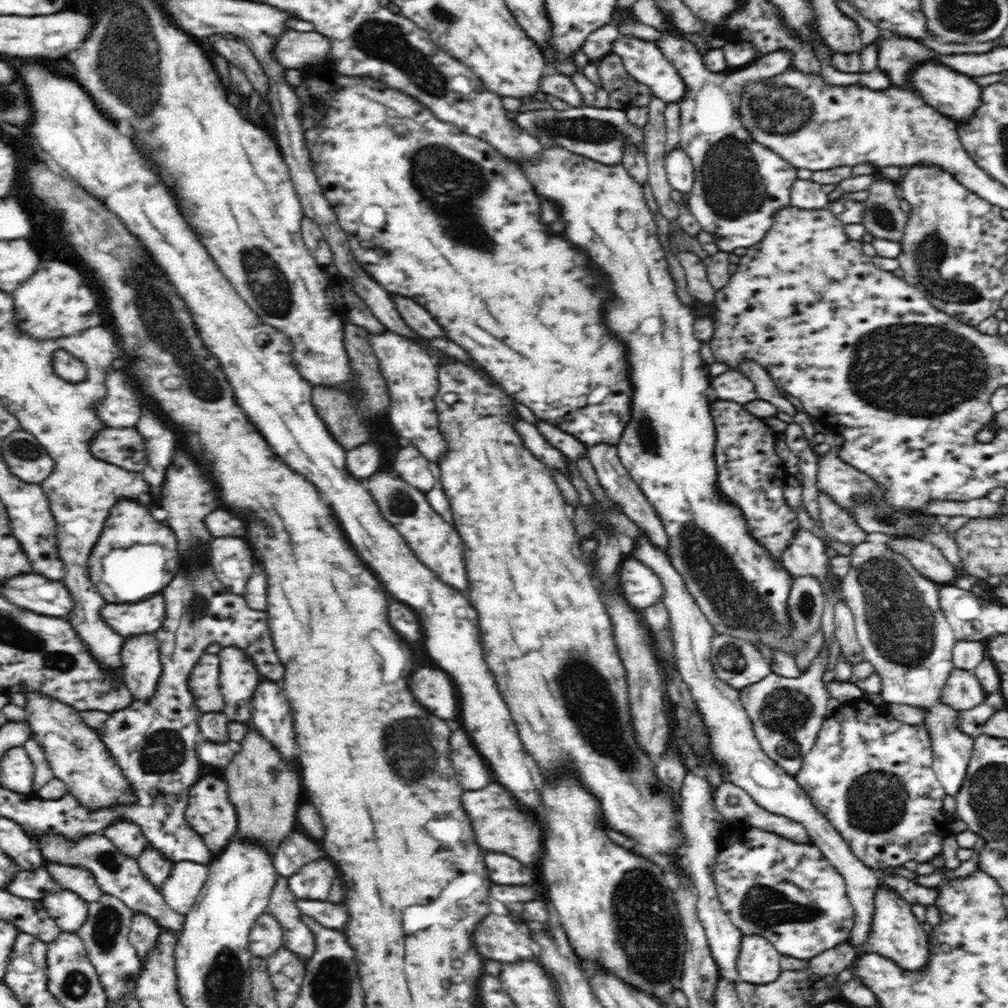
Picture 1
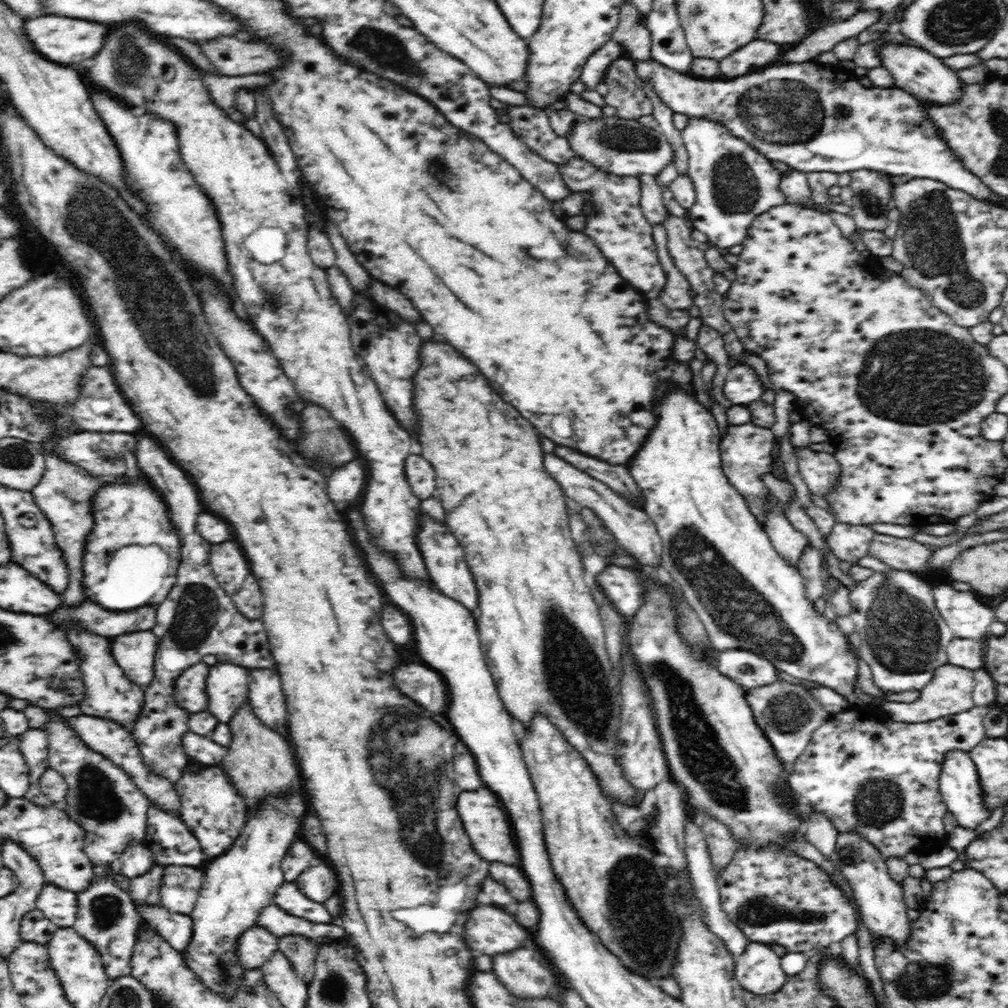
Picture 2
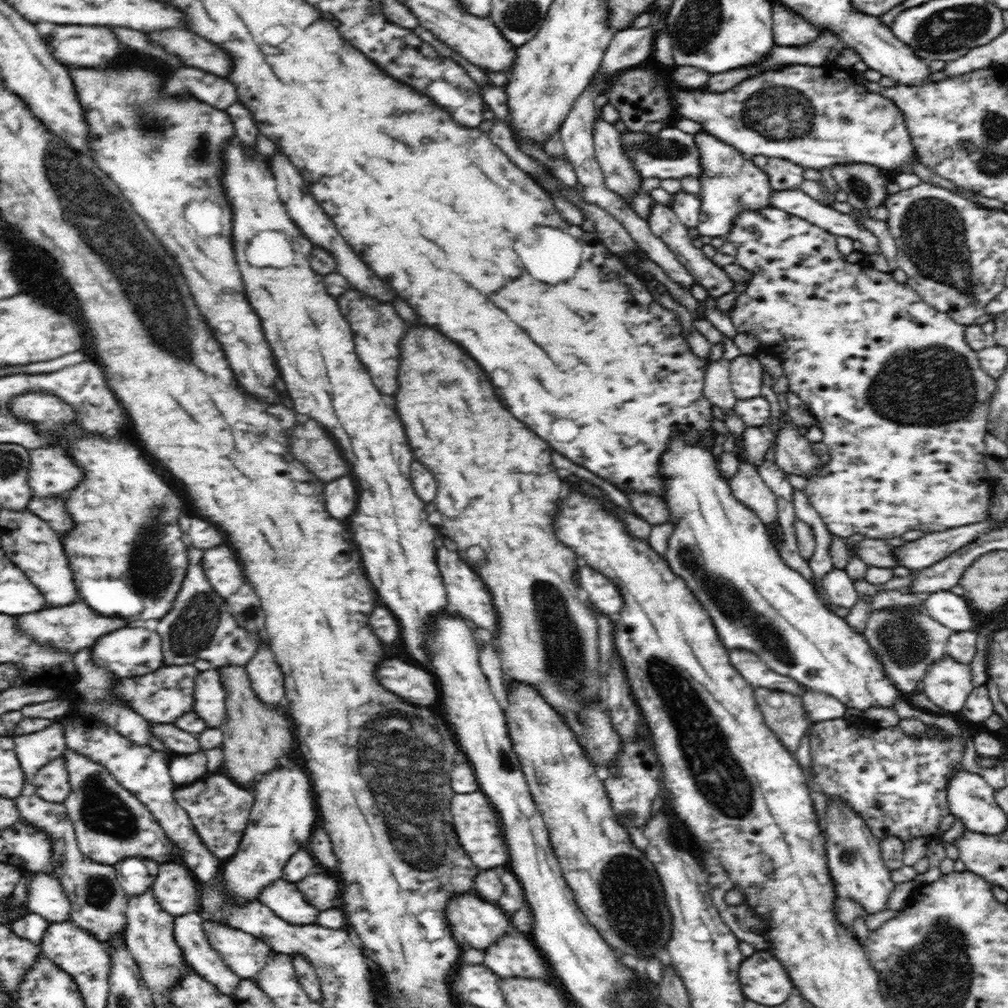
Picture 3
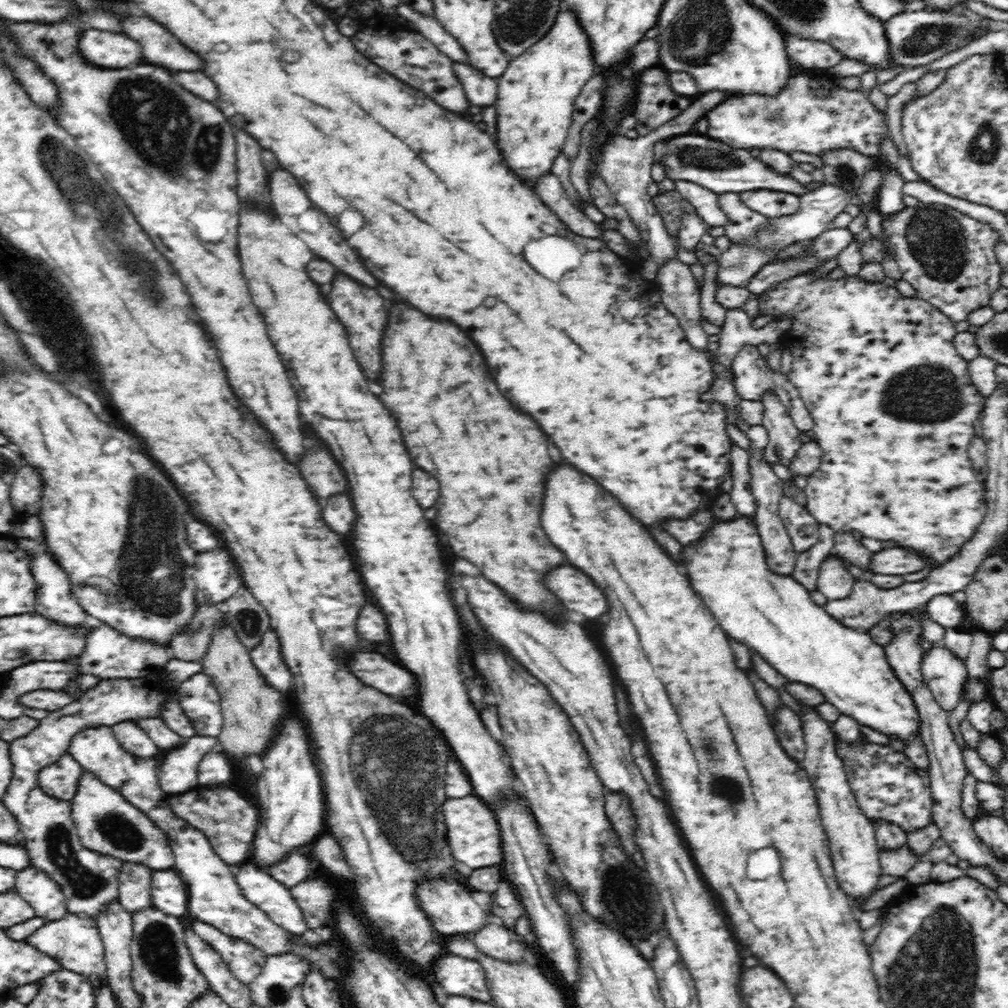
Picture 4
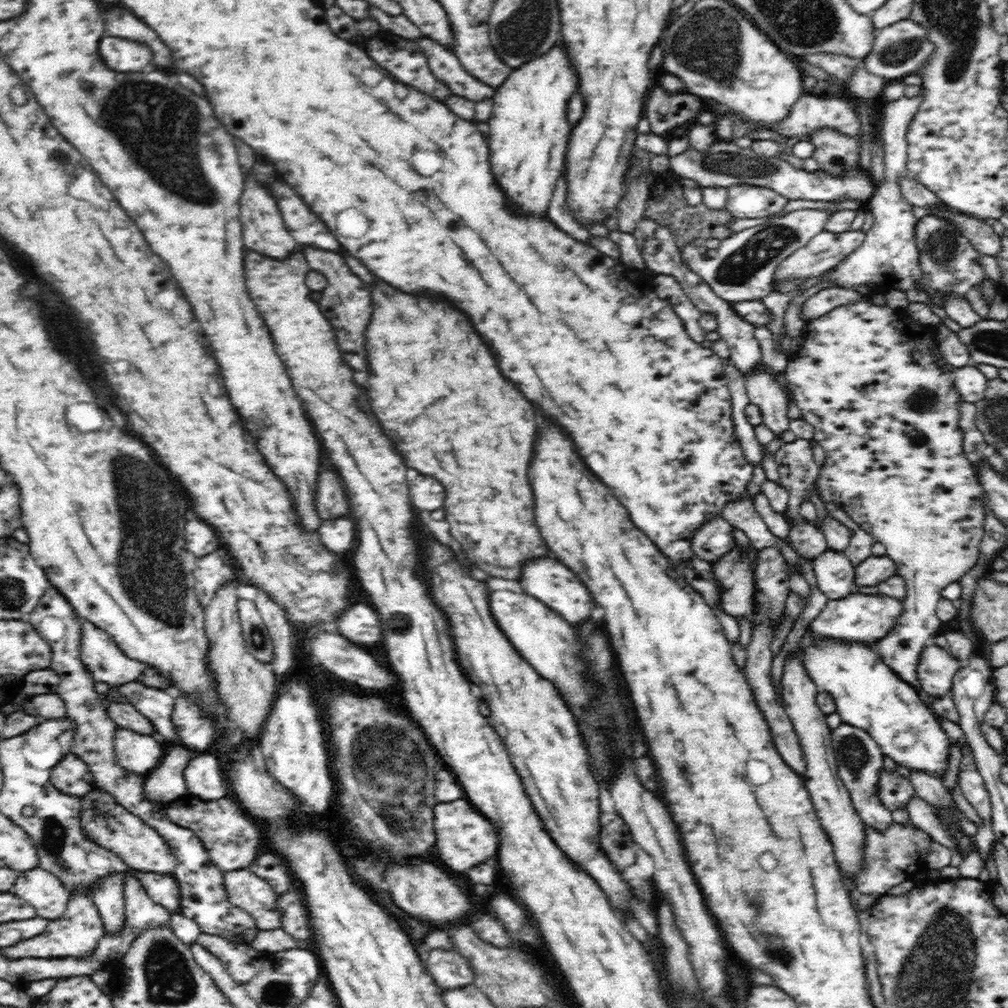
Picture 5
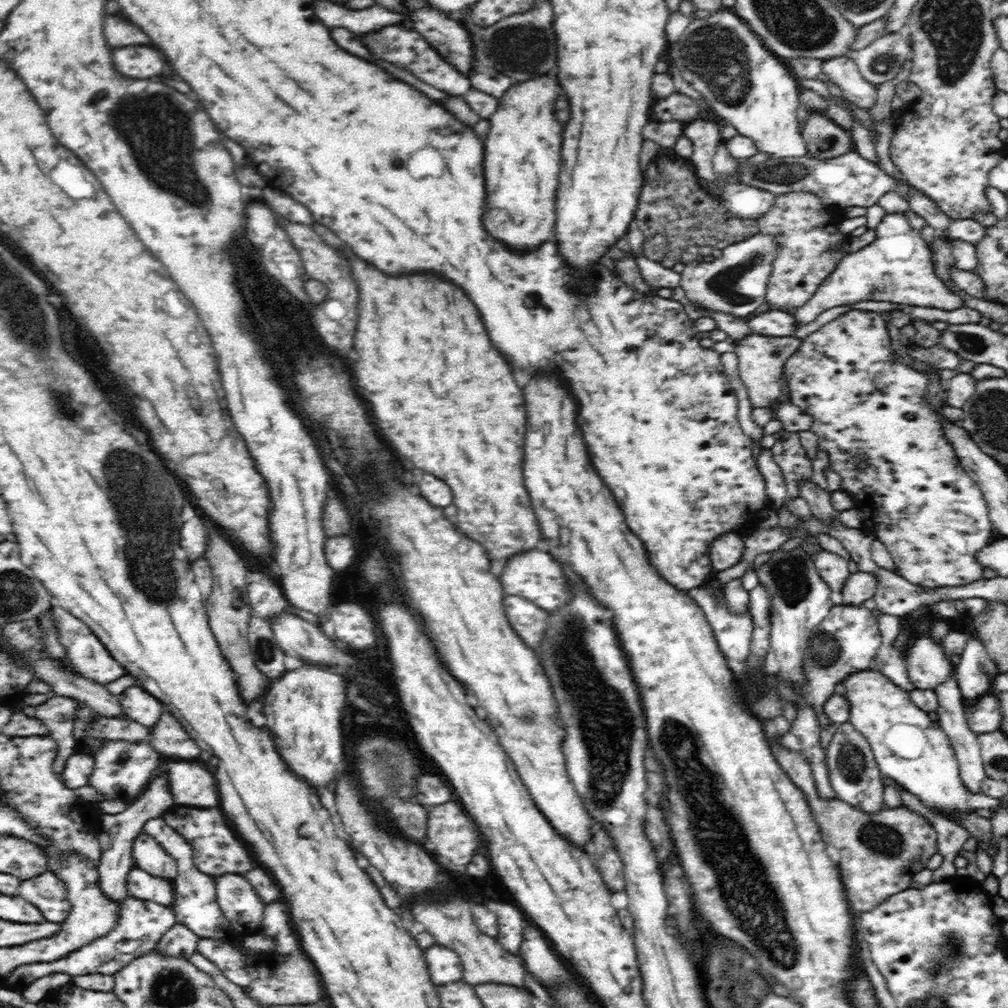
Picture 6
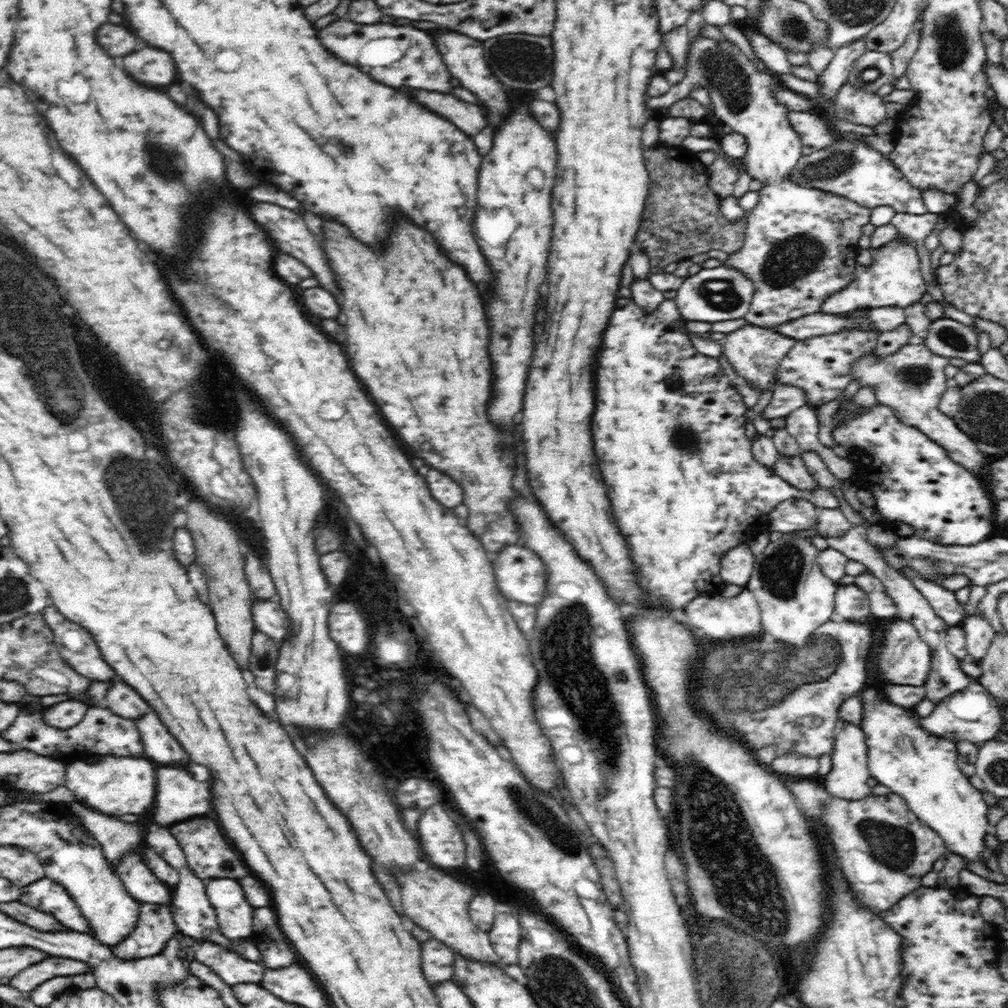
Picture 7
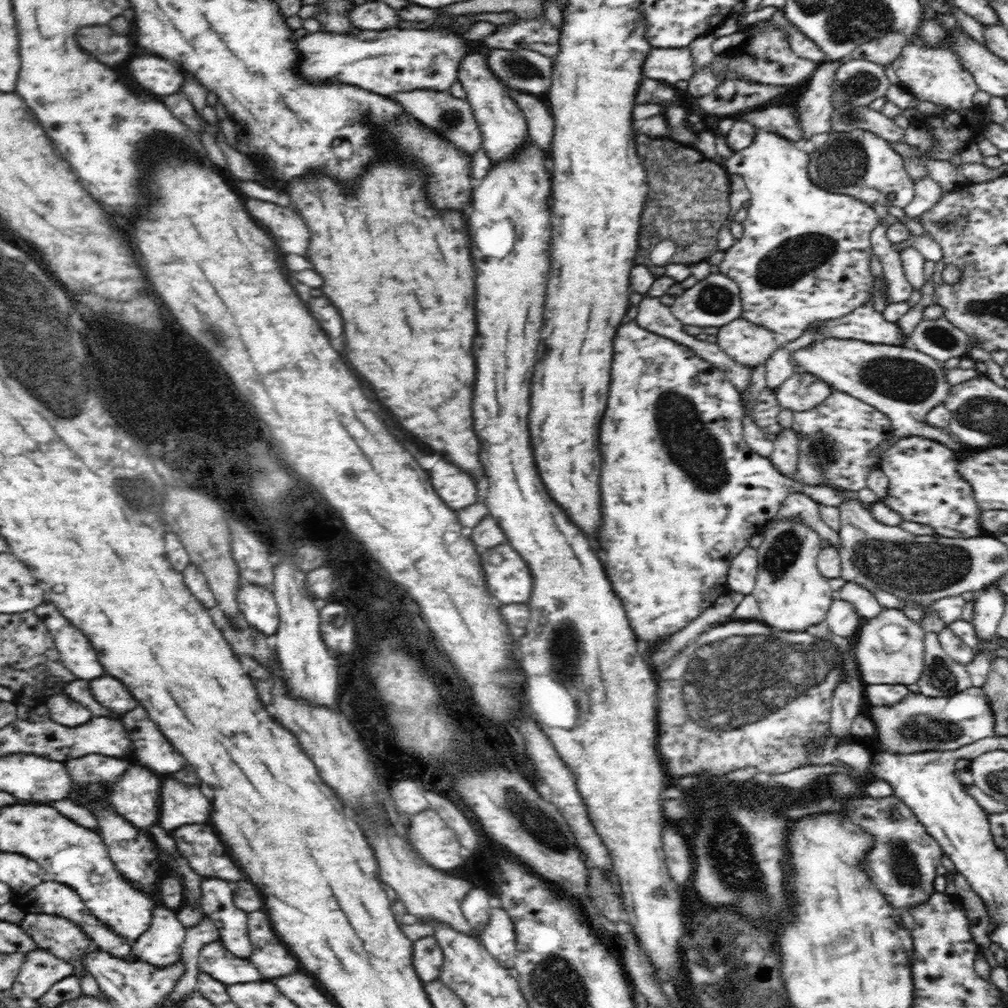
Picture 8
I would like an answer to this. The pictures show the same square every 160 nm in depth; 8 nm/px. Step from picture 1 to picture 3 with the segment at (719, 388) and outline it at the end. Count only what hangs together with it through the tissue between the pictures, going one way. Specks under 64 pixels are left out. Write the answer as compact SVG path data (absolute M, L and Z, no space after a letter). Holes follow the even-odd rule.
M741 354L730 361L731 387L737 399L746 400L760 394L763 367L753 355Z

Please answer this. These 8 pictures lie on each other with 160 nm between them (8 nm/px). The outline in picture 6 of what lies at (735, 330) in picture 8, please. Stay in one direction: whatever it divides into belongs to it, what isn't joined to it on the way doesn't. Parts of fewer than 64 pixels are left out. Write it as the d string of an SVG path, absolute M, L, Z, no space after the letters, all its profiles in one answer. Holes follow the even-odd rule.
M754 333L733 342L734 354L738 357L739 375L754 408L770 407L774 418L777 418L782 394L780 377L783 374L783 366L786 360L798 350L801 342L802 339L796 337L770 337Z

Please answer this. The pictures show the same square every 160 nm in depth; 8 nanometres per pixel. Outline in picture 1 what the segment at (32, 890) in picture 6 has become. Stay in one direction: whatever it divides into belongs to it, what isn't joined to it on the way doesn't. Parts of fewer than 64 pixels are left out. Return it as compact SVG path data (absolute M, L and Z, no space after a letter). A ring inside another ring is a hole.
M58 889L47 894L41 901L46 912L64 932L76 933L86 920L88 901L78 893L68 889Z

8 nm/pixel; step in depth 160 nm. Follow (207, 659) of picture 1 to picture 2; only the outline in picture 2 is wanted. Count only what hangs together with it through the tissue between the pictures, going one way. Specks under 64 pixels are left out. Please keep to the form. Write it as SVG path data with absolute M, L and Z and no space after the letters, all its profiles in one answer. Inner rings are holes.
M204 662L190 666L184 670L174 682L174 701L178 707L190 713L206 711L208 694L206 693L206 678L210 667Z

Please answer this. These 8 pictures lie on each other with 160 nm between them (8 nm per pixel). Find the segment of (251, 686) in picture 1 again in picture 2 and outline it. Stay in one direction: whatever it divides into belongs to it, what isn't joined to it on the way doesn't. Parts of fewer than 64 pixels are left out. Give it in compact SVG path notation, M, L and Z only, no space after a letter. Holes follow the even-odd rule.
M216 663L206 678L207 711L228 724L236 709L249 702L250 672L246 667Z

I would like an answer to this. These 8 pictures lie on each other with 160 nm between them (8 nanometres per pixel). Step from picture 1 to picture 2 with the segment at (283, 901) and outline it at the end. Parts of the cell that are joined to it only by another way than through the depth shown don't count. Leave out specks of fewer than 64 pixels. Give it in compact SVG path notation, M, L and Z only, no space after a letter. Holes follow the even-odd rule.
M285 931L279 940L279 950L293 964L296 974L308 985L315 972L315 960L318 944L311 938Z

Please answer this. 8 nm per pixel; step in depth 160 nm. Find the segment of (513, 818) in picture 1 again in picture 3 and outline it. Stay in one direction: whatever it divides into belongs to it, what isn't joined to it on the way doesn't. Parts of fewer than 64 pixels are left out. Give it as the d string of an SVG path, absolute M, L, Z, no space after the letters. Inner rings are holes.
M482 792L454 794L454 798L450 802L450 814L452 814L452 822L456 826L460 844L478 868L496 868L496 866L504 866L506 862L509 862L506 844L502 840L502 830L498 824L499 816L494 814L495 808L490 804Z

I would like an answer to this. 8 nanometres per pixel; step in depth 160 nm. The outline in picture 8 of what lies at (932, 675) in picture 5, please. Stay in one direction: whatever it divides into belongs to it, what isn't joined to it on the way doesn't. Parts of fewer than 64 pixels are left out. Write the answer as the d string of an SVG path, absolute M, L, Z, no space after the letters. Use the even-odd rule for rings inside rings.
M882 609L877 617L863 619L854 635L853 658L864 685L902 684L914 688L924 670L924 629L900 609Z

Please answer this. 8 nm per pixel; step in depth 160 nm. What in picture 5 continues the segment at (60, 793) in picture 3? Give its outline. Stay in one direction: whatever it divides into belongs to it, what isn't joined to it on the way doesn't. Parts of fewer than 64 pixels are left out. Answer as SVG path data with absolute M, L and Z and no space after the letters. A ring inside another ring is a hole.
M72 752L51 770L50 783L65 795L76 797L84 797L96 787L96 779L86 762Z

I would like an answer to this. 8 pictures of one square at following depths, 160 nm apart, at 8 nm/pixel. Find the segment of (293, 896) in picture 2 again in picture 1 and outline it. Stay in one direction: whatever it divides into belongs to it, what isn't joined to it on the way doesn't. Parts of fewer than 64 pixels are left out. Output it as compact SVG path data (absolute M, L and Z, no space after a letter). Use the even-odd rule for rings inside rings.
M296 899L296 906L302 915L310 916L326 928L342 930L346 926L348 914L342 904L318 902L318 900Z

